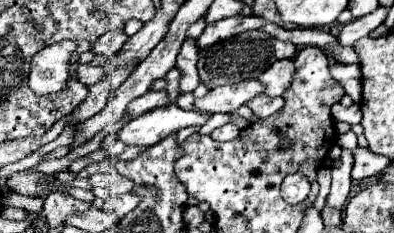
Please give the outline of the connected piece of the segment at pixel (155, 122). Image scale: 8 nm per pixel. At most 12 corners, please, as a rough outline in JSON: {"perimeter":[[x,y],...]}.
{"perimeter":[[176,104],[128,122],[116,138],[150,148],[166,136],[204,126],[206,118]]}

